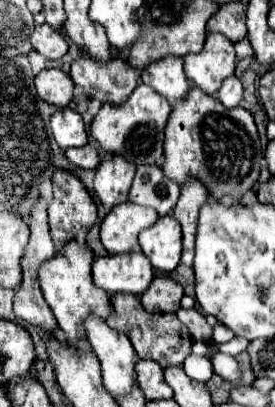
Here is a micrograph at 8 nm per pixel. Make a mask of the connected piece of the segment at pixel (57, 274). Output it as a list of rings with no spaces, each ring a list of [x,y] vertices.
[[[76,239],[64,243],[58,247],[58,251],[54,253],[54,257],[50,257],[48,261],[44,261],[38,269],[38,277],[40,277],[40,287],[44,293],[44,299],[48,301],[58,327],[64,331],[68,343],[72,343],[74,347],[80,345],[84,337],[82,325],[84,317],[88,317],[88,313],[98,313],[102,319],[106,319],[112,311],[110,307],[110,297],[104,289],[96,287],[90,275],[90,267],[94,261],[94,253],[86,243],[78,243]]]

